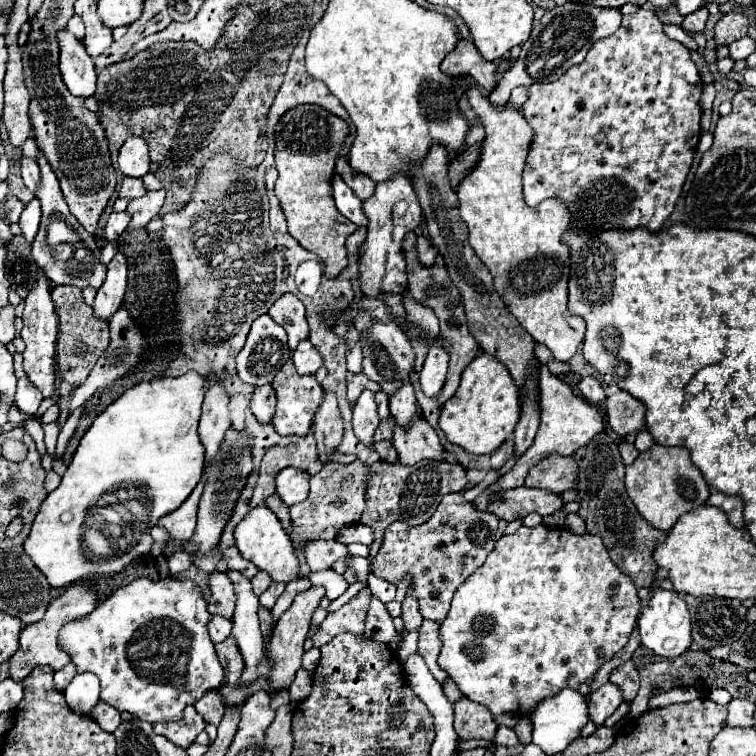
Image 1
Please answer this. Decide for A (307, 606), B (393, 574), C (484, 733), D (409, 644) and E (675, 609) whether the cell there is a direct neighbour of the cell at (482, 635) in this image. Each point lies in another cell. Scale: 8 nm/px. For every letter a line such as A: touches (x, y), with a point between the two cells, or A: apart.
A: apart
B: touches (466, 578)
C: touches (480, 704)
D: apart
E: touches (638, 615)

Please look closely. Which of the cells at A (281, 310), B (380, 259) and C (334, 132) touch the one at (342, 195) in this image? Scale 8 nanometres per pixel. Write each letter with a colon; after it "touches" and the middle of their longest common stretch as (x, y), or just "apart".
A: apart
B: touches (364, 214)
C: touches (335, 204)

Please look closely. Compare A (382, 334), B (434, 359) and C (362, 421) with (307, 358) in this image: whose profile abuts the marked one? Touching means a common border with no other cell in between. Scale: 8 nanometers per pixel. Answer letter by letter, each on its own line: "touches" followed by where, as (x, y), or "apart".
A: apart
B: apart
C: apart

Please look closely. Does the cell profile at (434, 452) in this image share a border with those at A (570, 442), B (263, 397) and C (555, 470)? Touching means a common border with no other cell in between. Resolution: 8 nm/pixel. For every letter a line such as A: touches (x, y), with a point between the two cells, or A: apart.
A: apart
B: apart
C: apart

